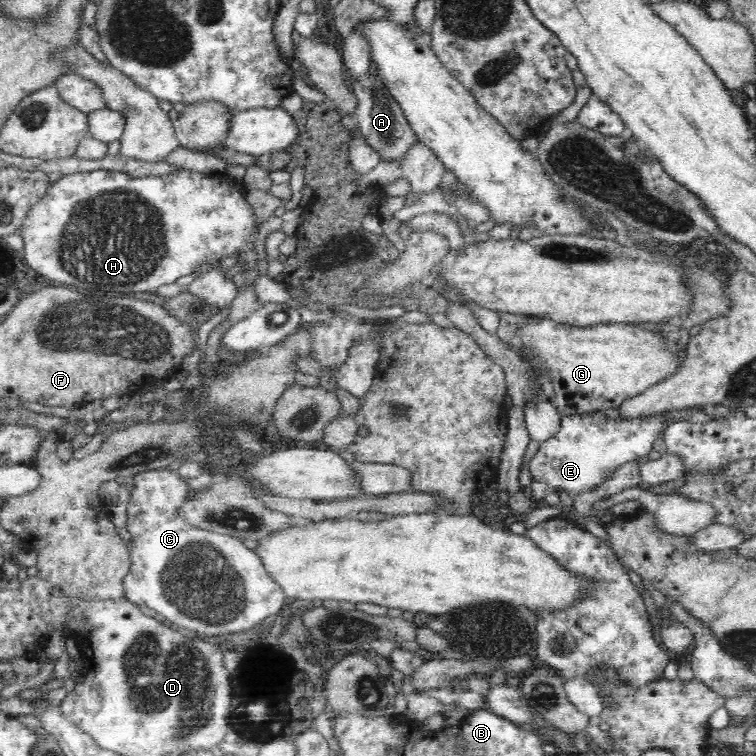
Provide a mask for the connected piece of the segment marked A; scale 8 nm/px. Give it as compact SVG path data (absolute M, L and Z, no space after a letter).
M372 70L366 71L353 80L353 89L358 97L357 125L367 144L380 152L382 162L402 160L402 156L408 152L410 146L414 146L418 142L418 138L400 105L384 83L382 73L375 71L372 75Z

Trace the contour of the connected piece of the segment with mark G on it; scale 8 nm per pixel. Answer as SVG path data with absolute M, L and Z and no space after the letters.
M546 318L533 319L516 330L516 342L532 347L542 363L550 369L549 384L553 384L556 409L565 414L586 414L592 411L620 409L622 402L642 394L651 386L674 376L682 368L684 356L678 350L675 337L666 339L663 333L626 324L598 324L580 328Z

